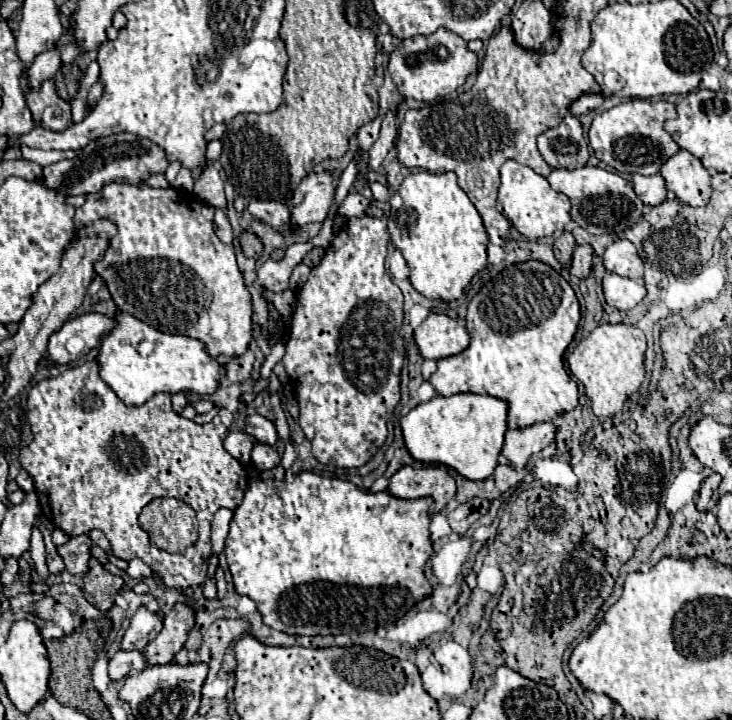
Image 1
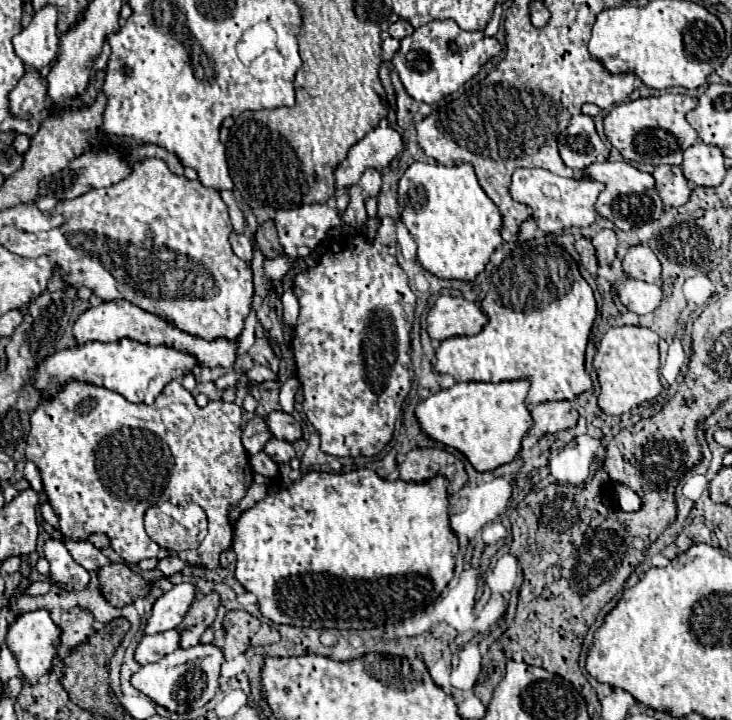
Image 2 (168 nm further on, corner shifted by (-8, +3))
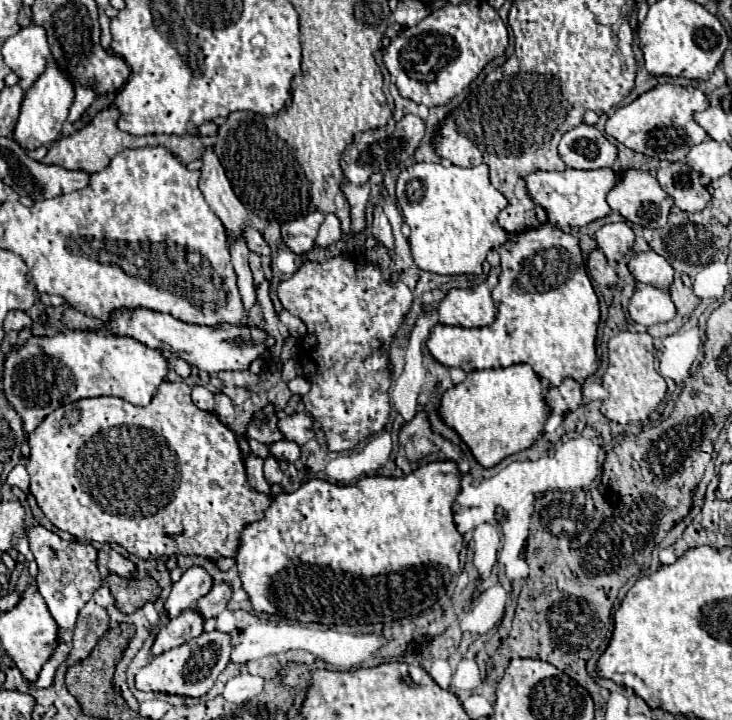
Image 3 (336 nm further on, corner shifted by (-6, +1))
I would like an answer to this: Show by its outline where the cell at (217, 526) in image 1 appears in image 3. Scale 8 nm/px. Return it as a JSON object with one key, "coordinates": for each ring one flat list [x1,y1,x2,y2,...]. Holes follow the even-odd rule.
{"coordinates":[[250,455,250,457,246,459,248,483,250,483,250,487,252,487,254,491,258,491,258,493,270,493,270,483,266,481,266,477,264,477,264,473,262,473,262,465,264,465,264,461,258,459,258,457,254,457,254,455]]}

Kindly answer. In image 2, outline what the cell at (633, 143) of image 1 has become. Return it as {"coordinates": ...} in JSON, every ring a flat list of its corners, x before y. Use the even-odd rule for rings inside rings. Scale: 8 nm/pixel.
{"coordinates":[[660,93,614,107,604,117,604,133,626,161,650,165,680,165,682,153,698,141,696,131,686,121,686,113,696,107,696,99,686,93]]}

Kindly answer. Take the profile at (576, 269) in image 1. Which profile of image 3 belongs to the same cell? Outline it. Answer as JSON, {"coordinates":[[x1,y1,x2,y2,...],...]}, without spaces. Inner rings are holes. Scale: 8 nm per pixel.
{"coordinates":[[610,223,610,225,600,227,594,239,598,243,598,249,606,255,606,259,610,263,616,263,632,247,634,231,626,223]]}

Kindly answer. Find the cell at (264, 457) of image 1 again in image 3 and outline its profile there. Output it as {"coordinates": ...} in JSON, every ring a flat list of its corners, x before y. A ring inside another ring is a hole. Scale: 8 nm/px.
{"coordinates":[[278,441,274,445,270,445,270,455,278,461,288,461,288,463,294,463,298,457,300,457,300,447,292,441]]}

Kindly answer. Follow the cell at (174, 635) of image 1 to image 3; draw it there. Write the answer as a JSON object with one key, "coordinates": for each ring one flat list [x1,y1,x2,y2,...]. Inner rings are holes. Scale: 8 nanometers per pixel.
{"coordinates":[[226,583,214,585,208,595,204,595,204,597,198,599,196,611,198,611,204,619,212,619,212,617,216,617,218,613,222,613,222,611,226,609,226,603,228,603,230,595,232,595,232,589,230,589]]}

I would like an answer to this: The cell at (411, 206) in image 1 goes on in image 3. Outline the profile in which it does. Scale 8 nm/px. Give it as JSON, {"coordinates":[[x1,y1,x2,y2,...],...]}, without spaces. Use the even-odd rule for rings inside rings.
{"coordinates":[[414,163,398,175,396,199,410,227,408,241,414,263,424,271,438,275,480,275,488,251,506,243,506,231,498,225,498,213,506,209,508,201,490,185,486,165,464,169,450,163]]}

